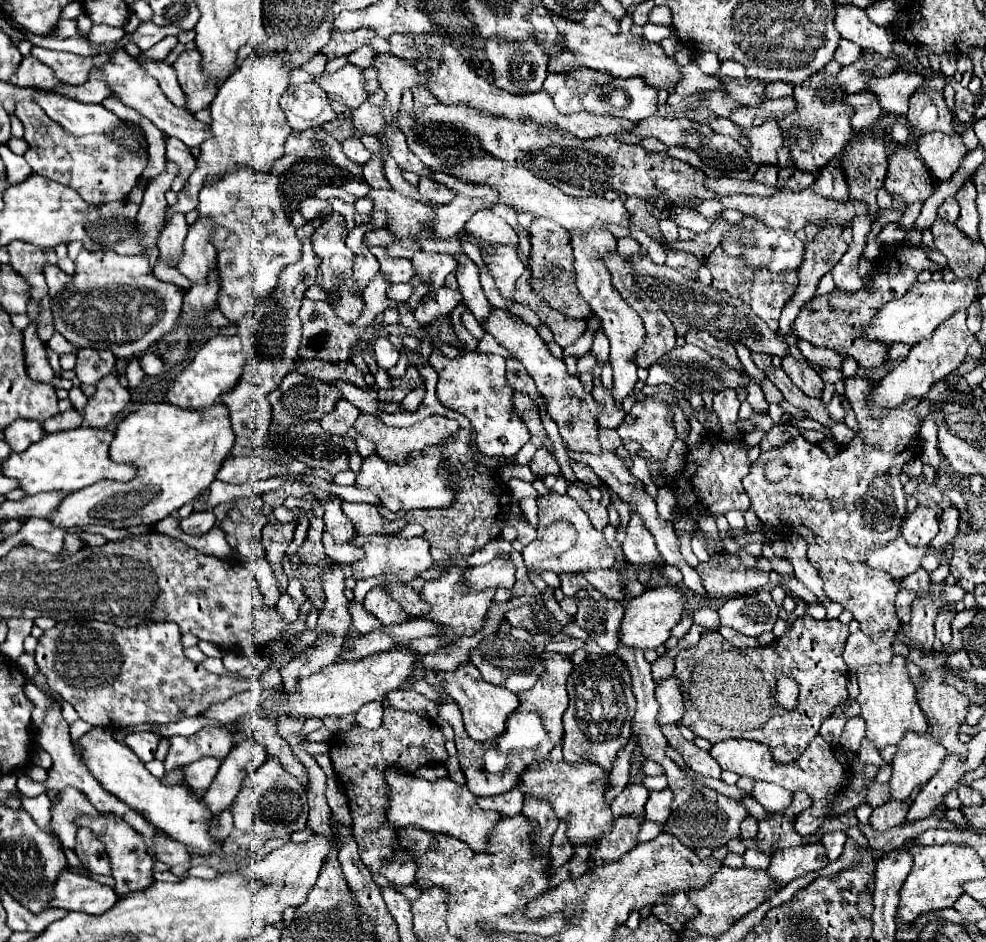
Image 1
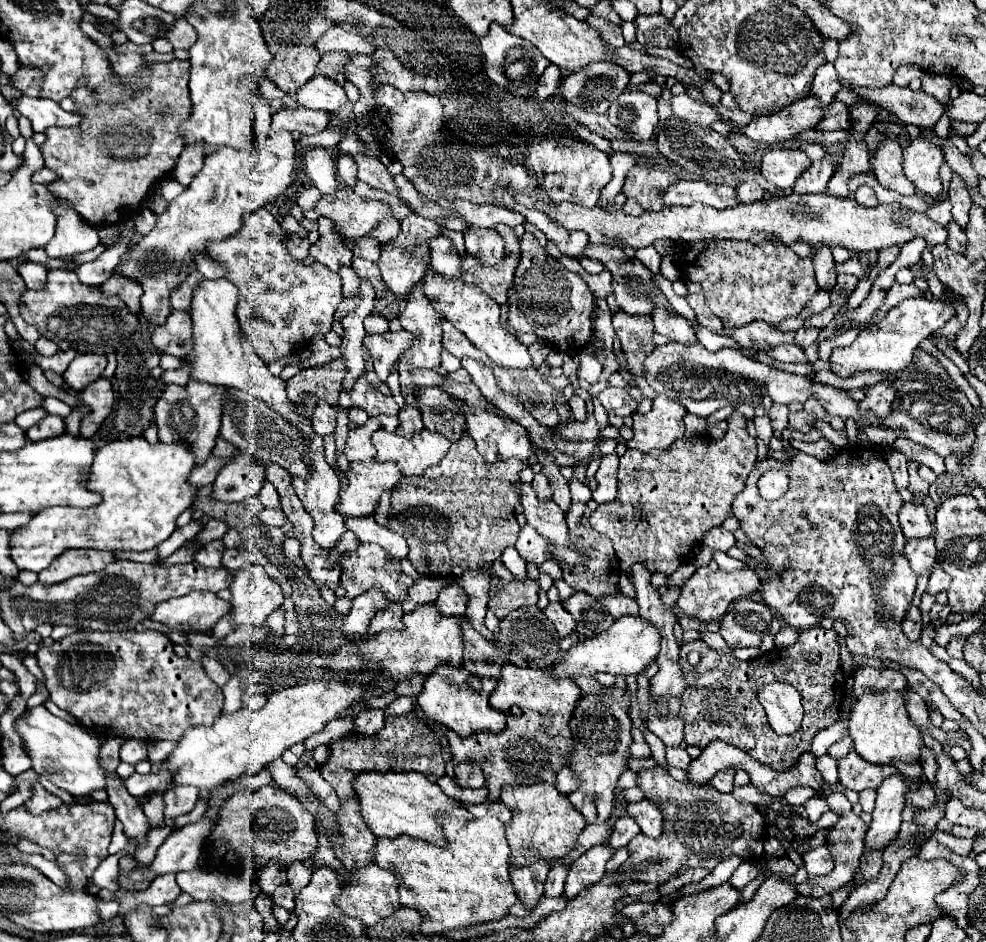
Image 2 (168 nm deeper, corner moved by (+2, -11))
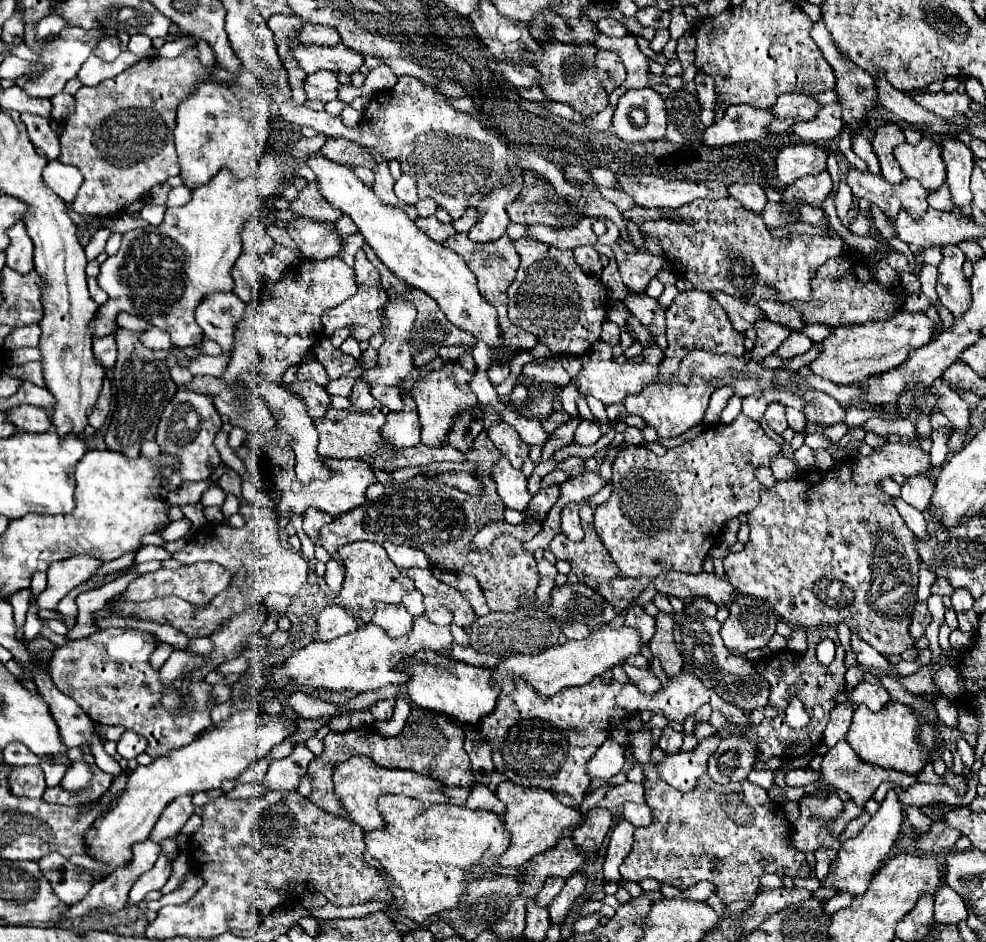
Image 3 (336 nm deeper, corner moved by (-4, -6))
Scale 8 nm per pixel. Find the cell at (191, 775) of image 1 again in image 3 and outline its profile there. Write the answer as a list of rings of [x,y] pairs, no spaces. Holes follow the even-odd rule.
[[[189,795],[177,797],[169,807],[161,813],[161,819],[153,827],[149,839],[155,843],[163,843],[165,839],[173,839],[179,835],[181,827],[187,823],[187,819],[193,815],[193,803]]]

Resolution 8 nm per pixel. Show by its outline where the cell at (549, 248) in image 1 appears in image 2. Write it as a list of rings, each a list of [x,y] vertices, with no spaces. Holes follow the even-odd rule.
[[[533,234],[521,238],[521,260],[509,290],[509,324],[515,332],[533,332],[567,354],[579,352],[591,338],[593,302],[593,292],[579,274],[561,268]]]

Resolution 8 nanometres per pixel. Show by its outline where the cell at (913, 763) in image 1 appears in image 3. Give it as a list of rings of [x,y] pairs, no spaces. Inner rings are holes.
[[[889,789],[885,801],[881,803],[879,811],[871,817],[871,821],[861,829],[861,833],[849,841],[843,841],[839,851],[837,851],[837,859],[833,859],[831,863],[831,871],[829,875],[821,881],[821,887],[833,887],[839,893],[851,893],[851,895],[863,895],[869,887],[871,877],[877,873],[877,869],[887,861],[887,855],[895,843],[895,839],[899,837],[901,831],[901,823],[903,823],[903,807],[897,799],[897,793],[893,789]]]

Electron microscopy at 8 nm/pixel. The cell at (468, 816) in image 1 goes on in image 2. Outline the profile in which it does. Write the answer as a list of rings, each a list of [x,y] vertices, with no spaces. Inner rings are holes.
[[[363,772],[355,778],[355,792],[361,802],[361,816],[377,838],[395,838],[399,834],[407,834],[435,846],[445,846],[447,840],[437,816],[467,814],[463,804],[449,798],[439,784],[427,780],[427,776],[419,772]]]

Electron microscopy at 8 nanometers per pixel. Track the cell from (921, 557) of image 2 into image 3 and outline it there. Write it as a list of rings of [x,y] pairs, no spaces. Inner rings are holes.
[[[893,497],[893,505],[897,507],[899,515],[901,515],[903,521],[907,523],[907,527],[915,533],[915,537],[919,537],[919,539],[927,539],[927,533],[925,533],[925,529],[927,529],[927,521],[925,521],[923,513],[917,511],[915,507],[909,507],[909,503],[905,503],[901,497]]]

